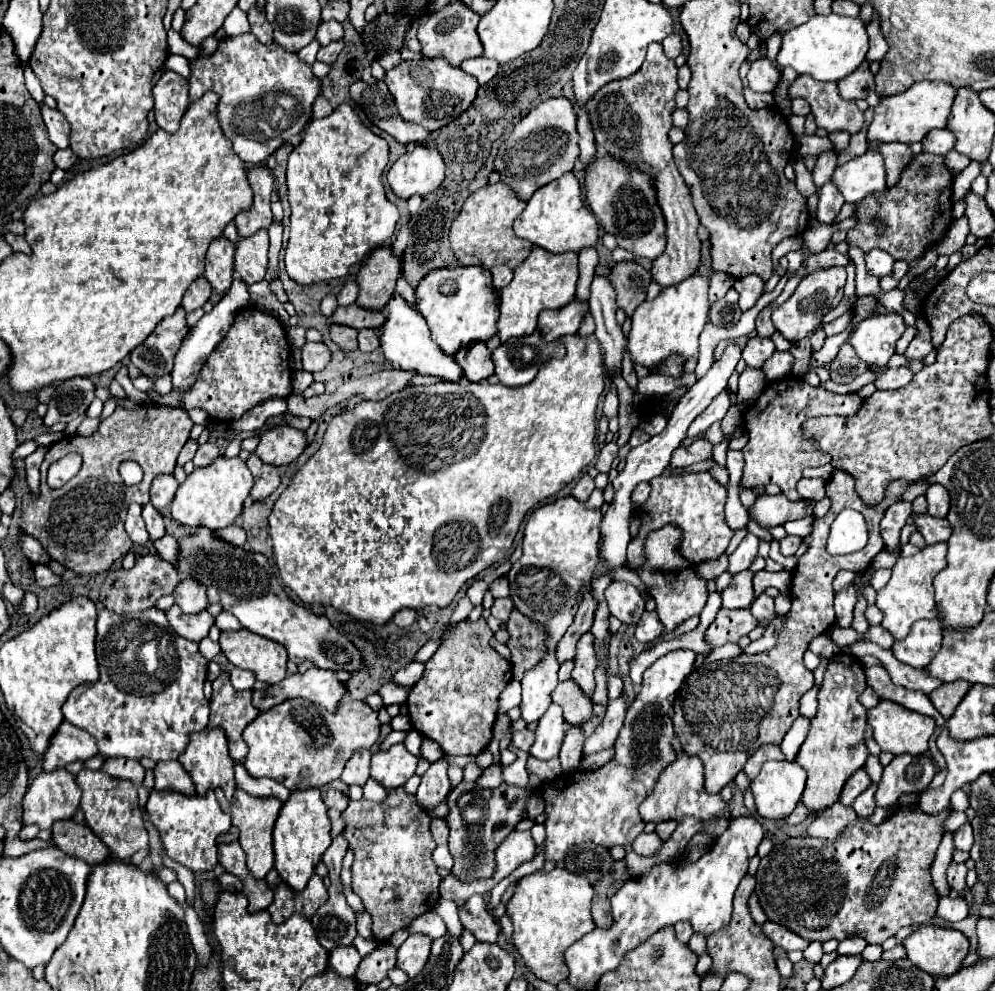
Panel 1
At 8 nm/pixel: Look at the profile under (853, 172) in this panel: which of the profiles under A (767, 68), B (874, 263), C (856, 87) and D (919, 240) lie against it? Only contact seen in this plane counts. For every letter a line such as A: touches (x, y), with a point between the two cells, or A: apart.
A: apart
B: apart
C: apart
D: touches (870, 194)

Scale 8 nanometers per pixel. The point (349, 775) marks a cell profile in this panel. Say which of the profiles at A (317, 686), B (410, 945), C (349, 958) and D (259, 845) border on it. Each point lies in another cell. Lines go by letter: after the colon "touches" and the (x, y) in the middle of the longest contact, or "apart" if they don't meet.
A: apart
B: apart
C: apart
D: apart

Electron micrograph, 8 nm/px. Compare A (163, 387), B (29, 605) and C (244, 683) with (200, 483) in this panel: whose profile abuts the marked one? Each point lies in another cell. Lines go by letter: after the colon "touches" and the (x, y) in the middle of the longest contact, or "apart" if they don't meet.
A: apart
B: apart
C: apart

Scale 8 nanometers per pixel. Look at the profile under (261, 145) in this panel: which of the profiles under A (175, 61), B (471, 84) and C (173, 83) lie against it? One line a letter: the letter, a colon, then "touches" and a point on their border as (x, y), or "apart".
A: touches (190, 71)
B: apart
C: touches (188, 91)

